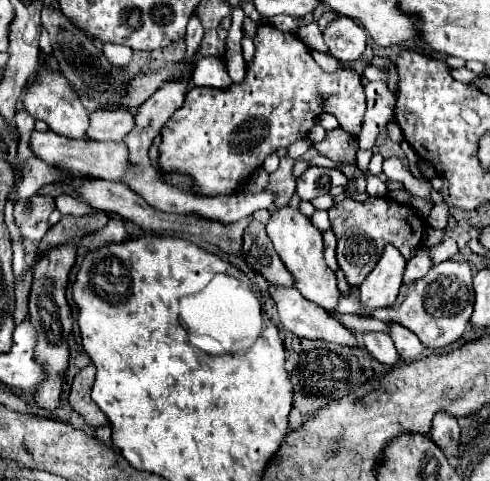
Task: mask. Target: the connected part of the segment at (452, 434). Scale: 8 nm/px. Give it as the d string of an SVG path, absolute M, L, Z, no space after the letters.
M443 411L437 413L433 417L433 425L431 425L431 439L447 453L447 457L455 457L457 455L457 447L459 447L459 423L457 419L453 419L453 415L445 415Z

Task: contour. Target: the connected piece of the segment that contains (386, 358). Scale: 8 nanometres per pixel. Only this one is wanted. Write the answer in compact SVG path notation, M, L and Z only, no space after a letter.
M363 333L363 343L365 349L383 365L395 365L399 361L399 353L389 333Z

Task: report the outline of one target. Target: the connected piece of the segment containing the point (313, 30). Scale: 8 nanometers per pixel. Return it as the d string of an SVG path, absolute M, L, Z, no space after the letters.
M311 21L311 23L303 25L301 39L303 39L311 49L317 49L317 51L327 53L327 47L325 47L325 41L323 41L323 33L319 31L319 25L317 25L315 21Z

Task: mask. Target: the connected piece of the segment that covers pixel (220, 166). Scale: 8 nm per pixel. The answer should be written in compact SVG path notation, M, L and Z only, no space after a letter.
M263 23L255 37L255 57L247 63L247 73L241 83L231 83L227 89L193 87L181 111L175 111L173 119L161 129L159 167L165 171L181 171L193 177L201 195L231 195L239 187L241 179L251 175L263 165L265 157L279 147L289 147L301 137L307 137L321 113L331 113L341 123L341 129L349 135L359 135L363 115L367 109L361 75L355 69L339 67L335 73L325 73L313 59L309 47L293 33L283 33L277 27Z

